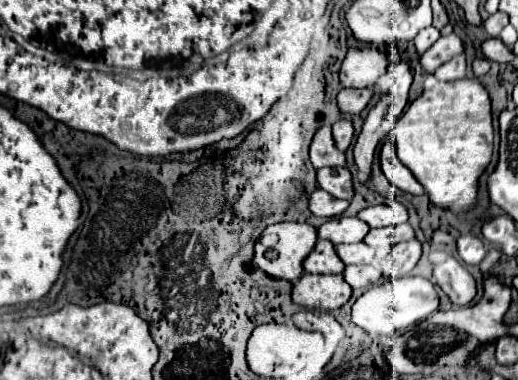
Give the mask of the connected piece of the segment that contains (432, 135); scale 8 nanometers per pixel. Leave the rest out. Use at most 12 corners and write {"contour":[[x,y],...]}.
{"contour":[[477,78],[423,90],[393,124],[433,204],[475,206],[493,154]]}

